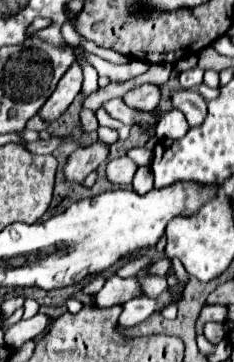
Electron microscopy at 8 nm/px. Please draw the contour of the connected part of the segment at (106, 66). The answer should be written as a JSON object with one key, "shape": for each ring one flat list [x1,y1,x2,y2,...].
{"shape":[[87,50,81,52,81,58,83,58,85,62,89,62,101,76,103,76,103,74,109,76,111,82,135,78,135,76,147,72,149,66,151,66,149,62,141,62,141,60,131,60,131,62,127,62,127,64,113,64,113,62,105,60,105,58,99,58,99,56,95,56,95,54,87,52]]}

